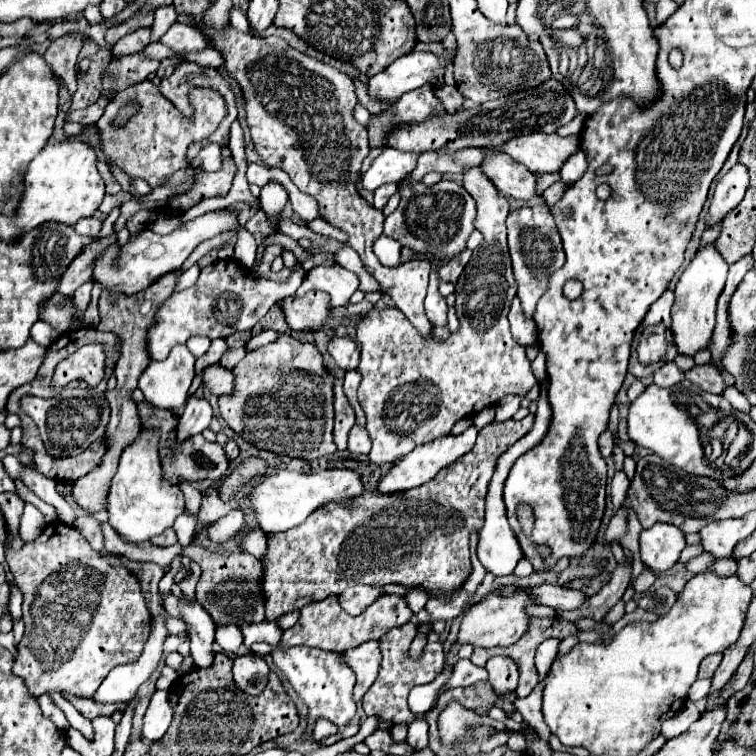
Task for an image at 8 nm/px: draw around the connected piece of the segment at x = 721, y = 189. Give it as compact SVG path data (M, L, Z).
M736 163L716 185L714 199L708 211L710 217L706 219L706 227L714 227L720 221L724 221L724 217L730 211L734 211L734 207L738 207L738 203L744 199L746 187L748 187L748 171L746 167Z

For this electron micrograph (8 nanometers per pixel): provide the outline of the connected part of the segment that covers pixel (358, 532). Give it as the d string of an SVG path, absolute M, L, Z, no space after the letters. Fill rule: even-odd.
M528 415L522 421L494 421L478 433L478 441L470 453L466 453L452 467L446 467L446 471L440 471L422 487L396 495L364 491L354 503L328 503L326 507L318 507L318 511L314 511L306 523L292 527L290 531L268 533L268 549L260 559L266 621L276 621L284 613L302 609L306 603L338 595L354 583L372 587L398 583L404 587L422 587L426 593L442 591L446 595L458 591L472 573L468 549L470 533L478 533L484 523L484 497L496 469L496 461L510 445L522 439L532 425L534 415Z

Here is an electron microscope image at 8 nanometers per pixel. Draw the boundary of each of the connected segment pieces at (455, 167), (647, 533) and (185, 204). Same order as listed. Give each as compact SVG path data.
M462 149L462 151L426 151L418 157L418 165L412 173L414 181L420 181L428 171L438 173L462 173L470 167L482 163L482 149Z
M656 523L652 529L644 529L640 533L640 559L644 567L654 573L672 569L684 547L684 533L668 523Z
M222 157L222 167L216 173L198 173L196 177L196 185L192 187L192 191L188 191L186 195L174 197L170 199L170 209L172 211L186 211L192 205L196 205L198 201L206 199L206 197L224 197L230 191L232 179L236 175L236 163L232 157Z

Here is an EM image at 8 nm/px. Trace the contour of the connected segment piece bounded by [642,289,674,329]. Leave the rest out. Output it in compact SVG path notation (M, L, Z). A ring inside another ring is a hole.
M668 289L648 311L646 319L642 325L666 325L666 329L670 329L670 307L672 307L672 301L674 301L674 293Z

